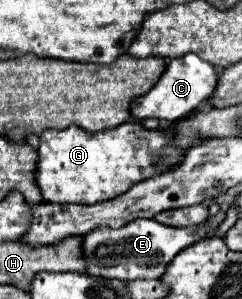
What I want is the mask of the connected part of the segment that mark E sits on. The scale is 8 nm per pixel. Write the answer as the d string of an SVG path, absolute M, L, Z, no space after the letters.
M138 218L122 228L94 228L82 238L82 258L86 262L88 276L136 280L136 278L160 278L166 264L186 246L206 238L208 232L200 226L172 228L152 218Z

